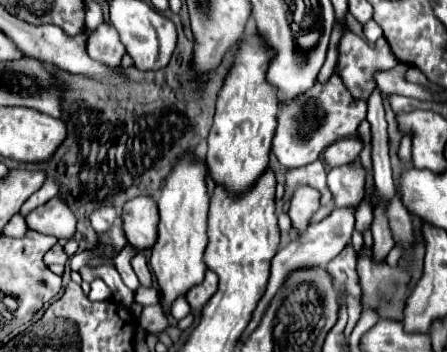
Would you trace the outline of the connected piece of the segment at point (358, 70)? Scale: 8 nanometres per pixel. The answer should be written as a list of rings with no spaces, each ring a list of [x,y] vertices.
[[[345,27],[337,45],[335,73],[341,77],[351,97],[367,101],[375,89],[373,75],[377,71],[393,69],[397,63],[399,61],[385,39],[379,39],[375,49],[367,49],[361,47],[361,37]]]

